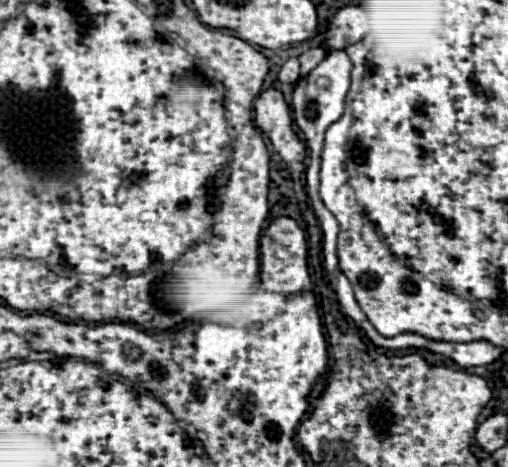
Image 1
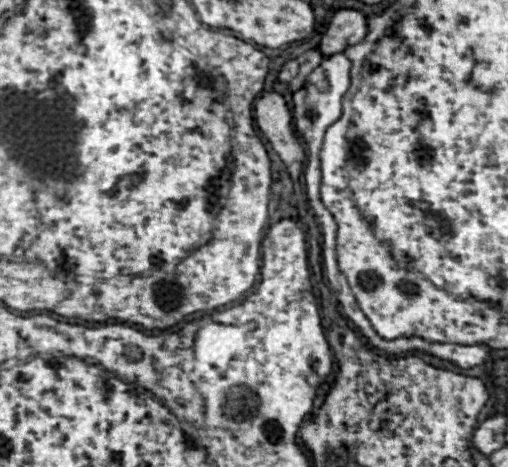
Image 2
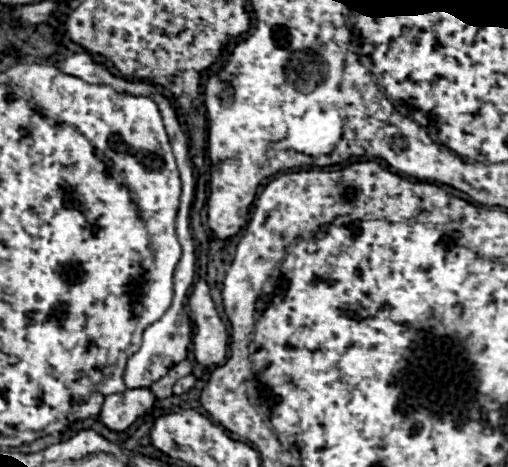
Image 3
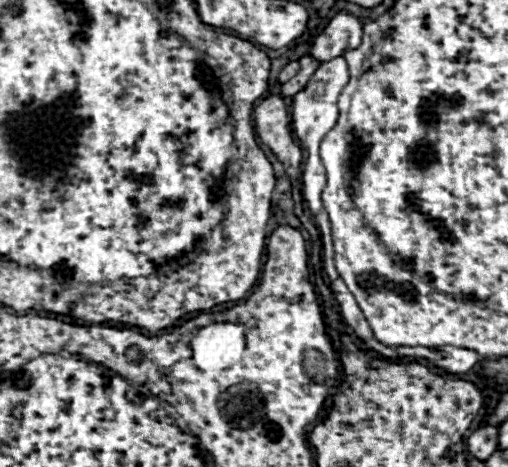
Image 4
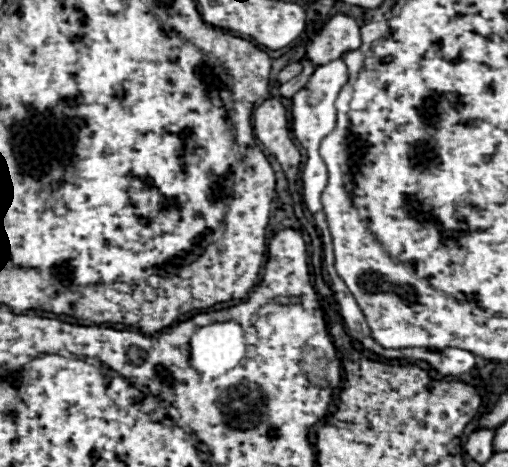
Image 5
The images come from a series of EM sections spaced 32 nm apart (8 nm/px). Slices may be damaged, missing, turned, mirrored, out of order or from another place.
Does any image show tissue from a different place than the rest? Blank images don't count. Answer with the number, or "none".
none

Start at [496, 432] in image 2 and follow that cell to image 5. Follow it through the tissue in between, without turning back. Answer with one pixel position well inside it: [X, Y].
[480, 446]

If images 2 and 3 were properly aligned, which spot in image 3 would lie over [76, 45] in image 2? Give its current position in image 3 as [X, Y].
[385, 457]

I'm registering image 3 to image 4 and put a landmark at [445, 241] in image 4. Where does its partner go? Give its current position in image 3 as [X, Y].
[70, 183]

